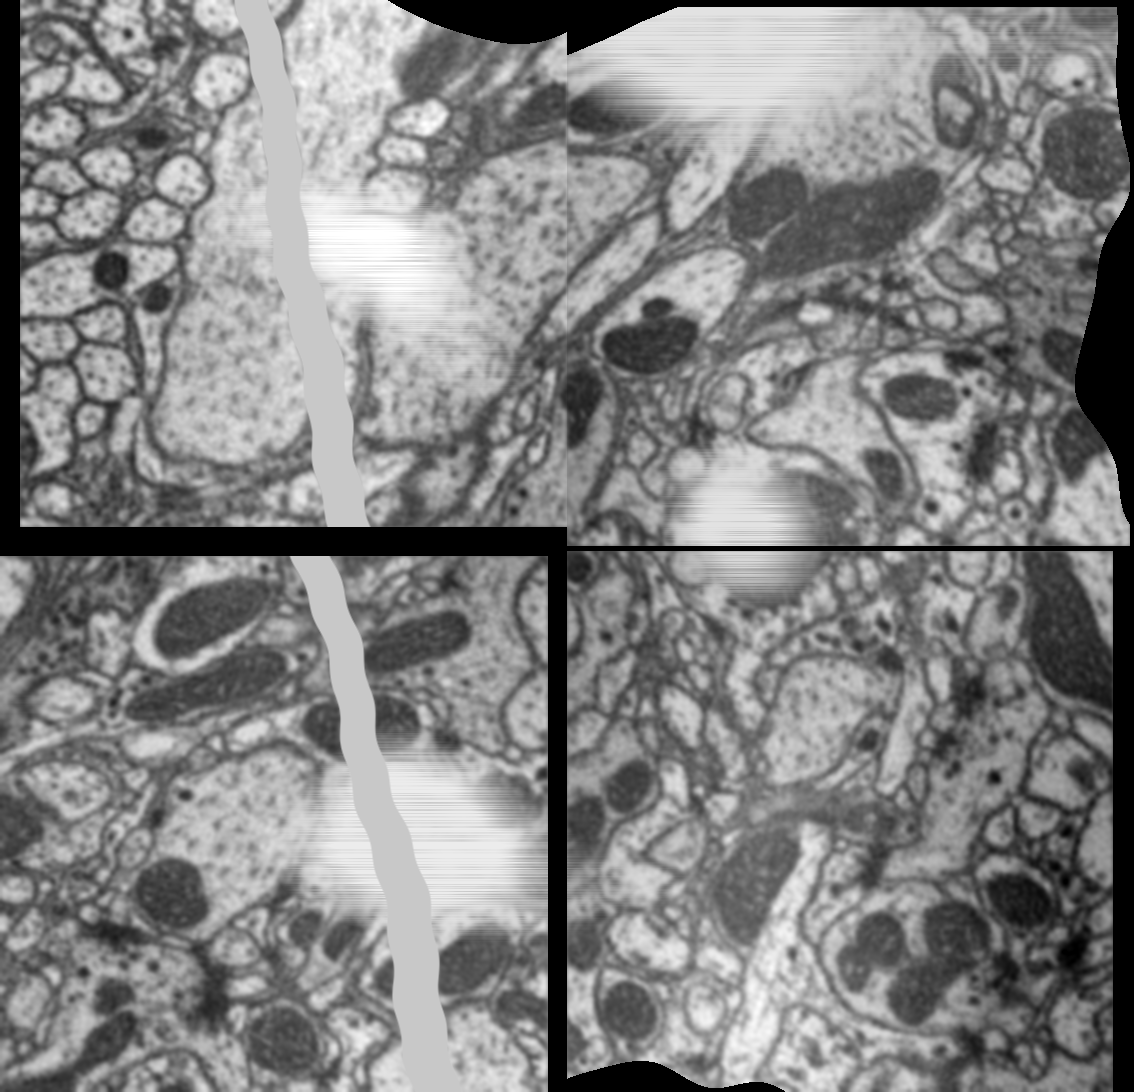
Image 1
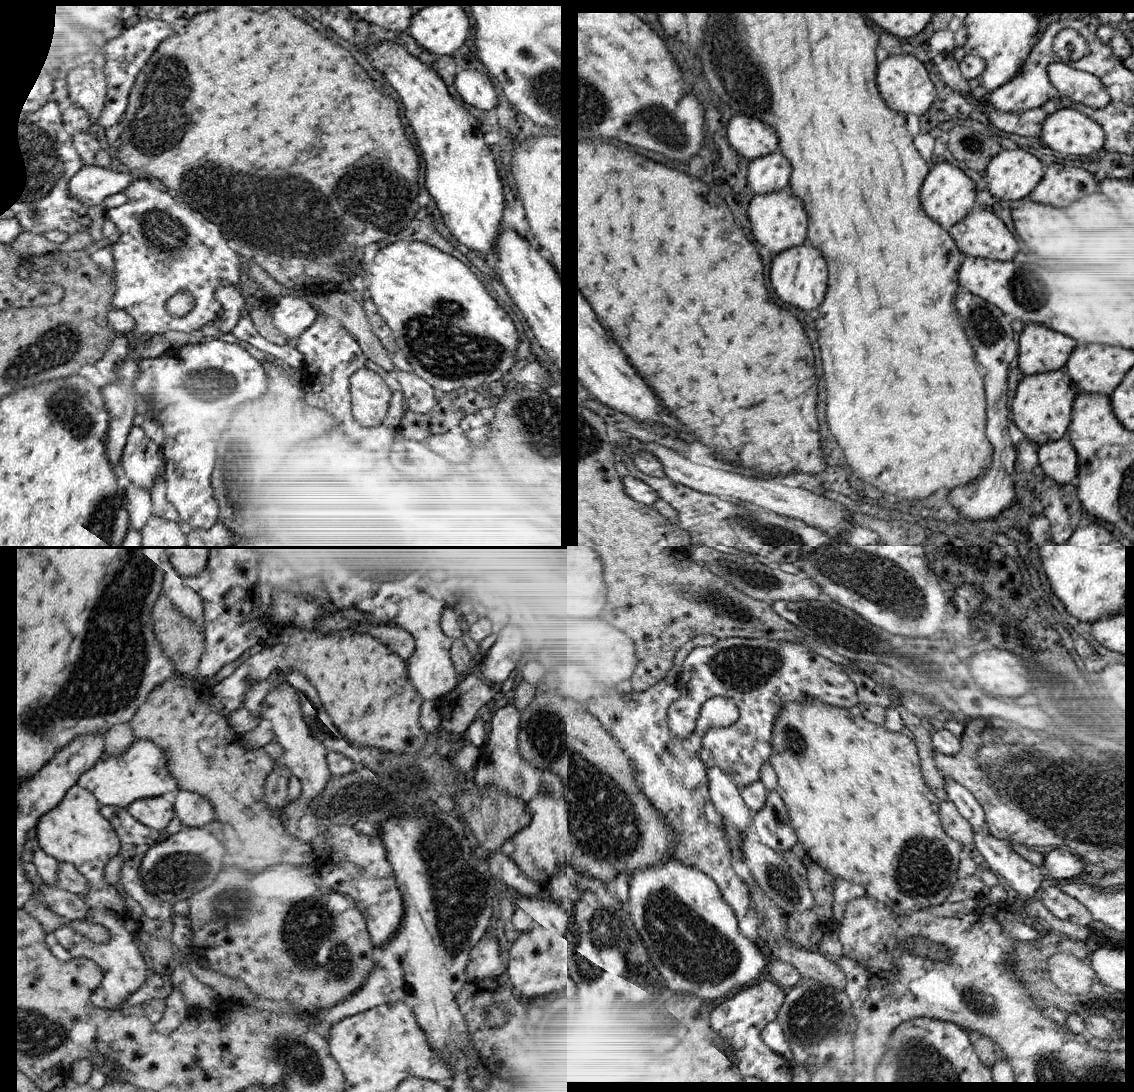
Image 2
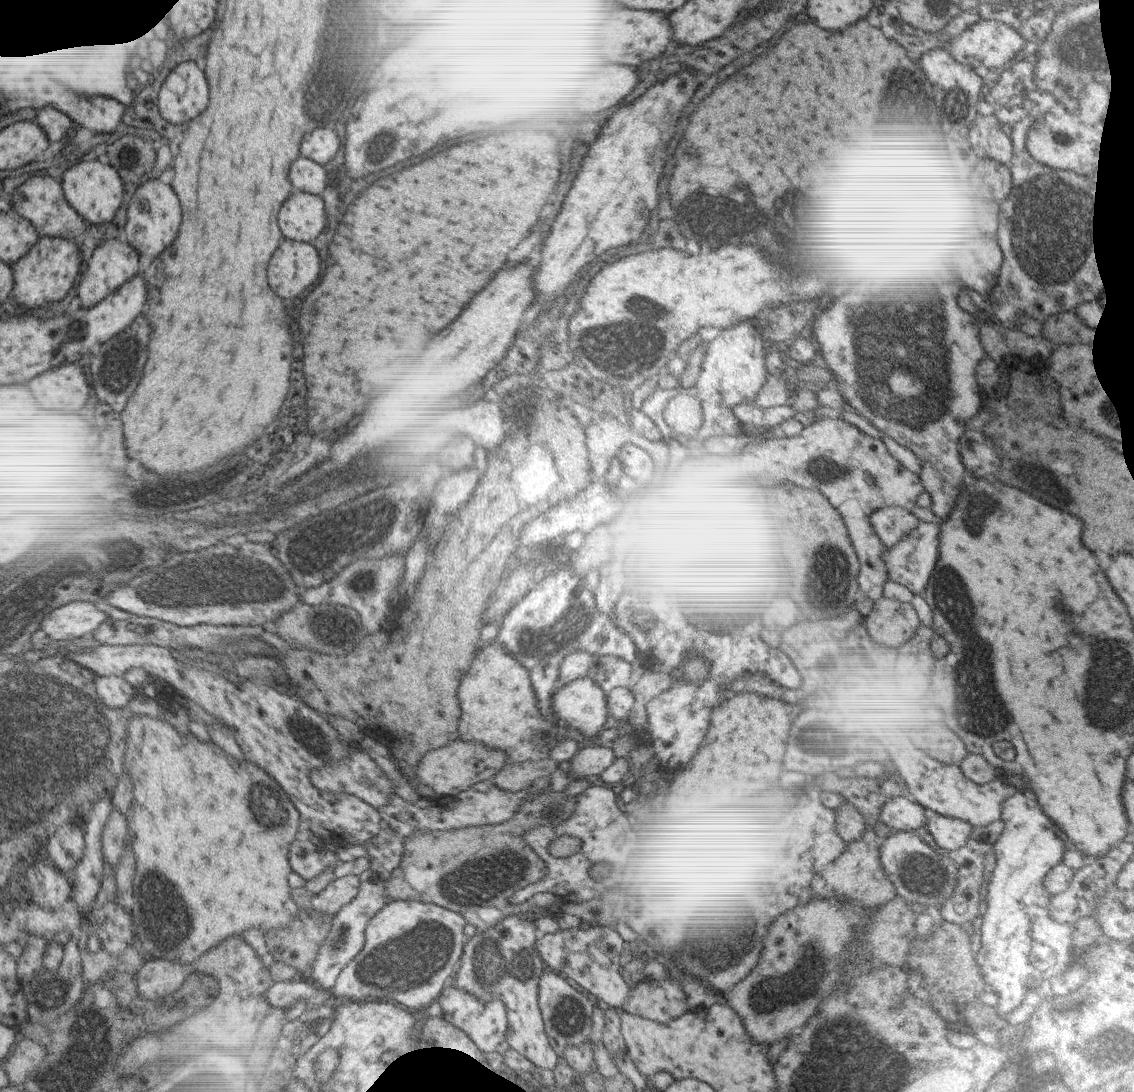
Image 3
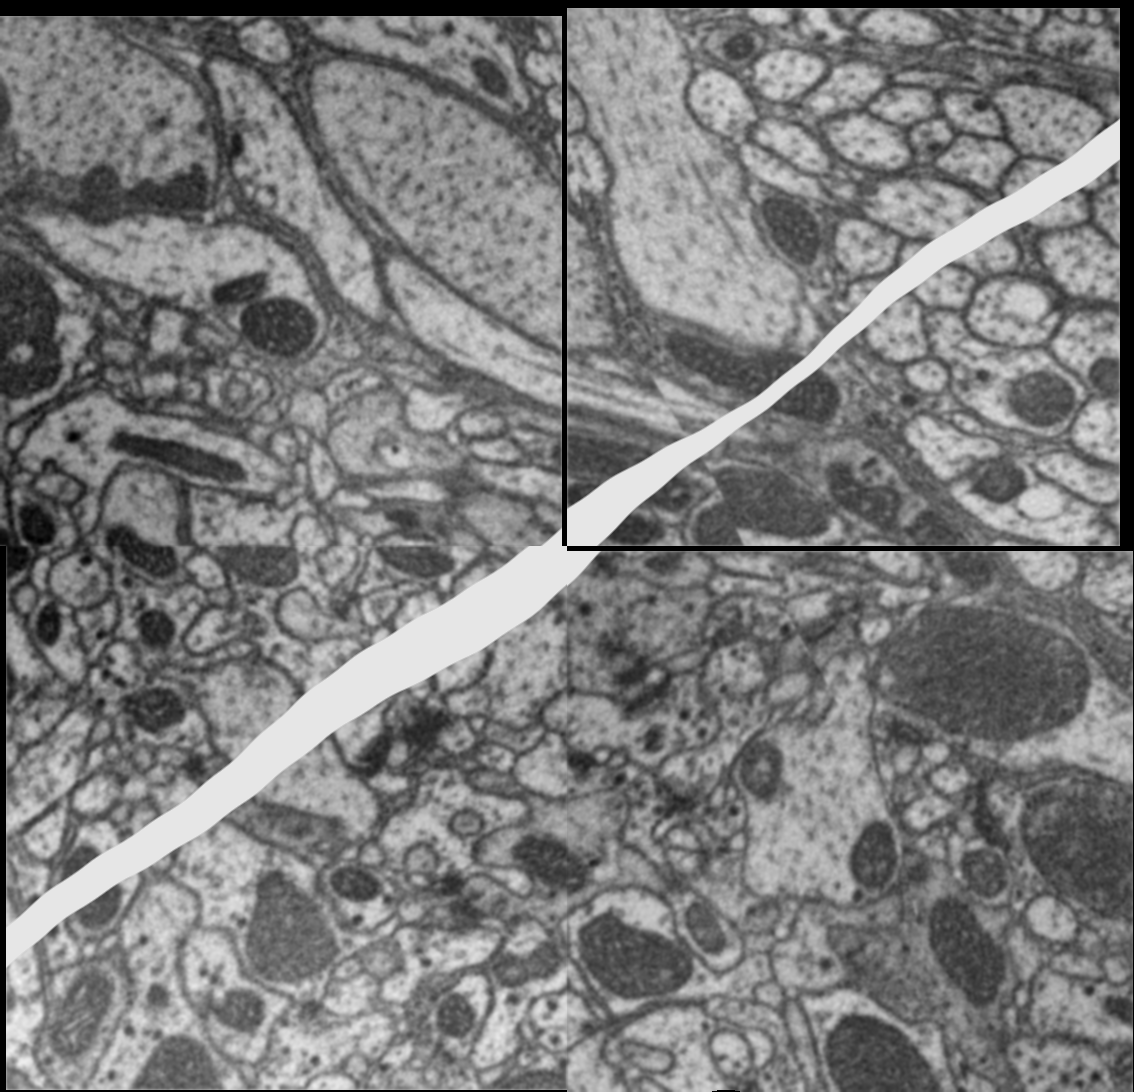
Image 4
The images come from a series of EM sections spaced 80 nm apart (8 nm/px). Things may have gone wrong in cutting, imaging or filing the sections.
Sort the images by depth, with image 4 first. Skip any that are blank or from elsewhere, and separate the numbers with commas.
4, 3, 2, 1

